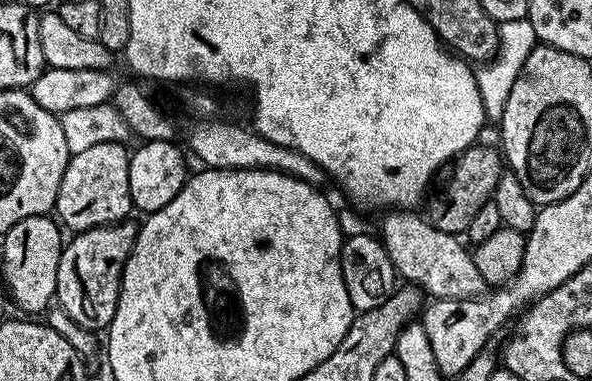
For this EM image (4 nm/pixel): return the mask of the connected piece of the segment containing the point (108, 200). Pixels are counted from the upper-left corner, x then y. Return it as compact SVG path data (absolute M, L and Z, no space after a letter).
M121 142L93 144L93 148L72 154L67 159L67 167L57 188L54 213L68 231L78 232L107 222L122 222L130 215L127 213L132 213L129 192L131 154L127 148Z

